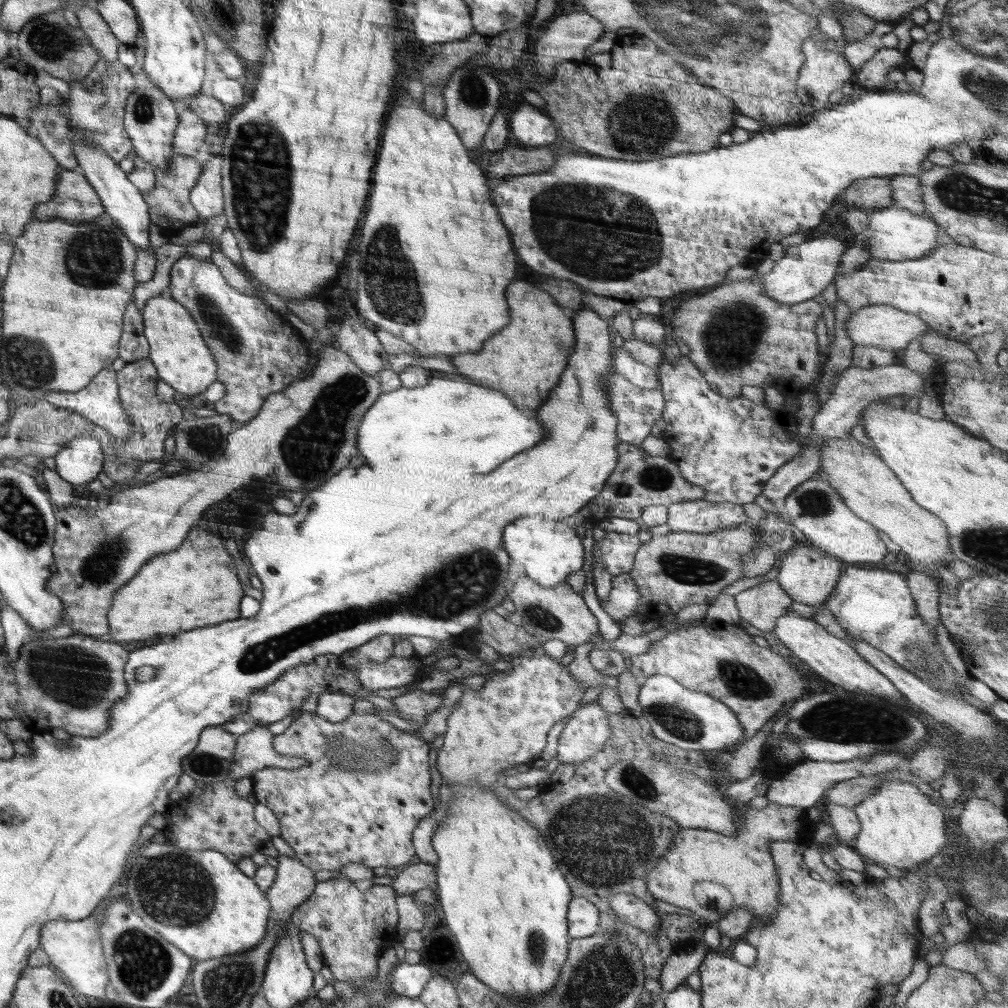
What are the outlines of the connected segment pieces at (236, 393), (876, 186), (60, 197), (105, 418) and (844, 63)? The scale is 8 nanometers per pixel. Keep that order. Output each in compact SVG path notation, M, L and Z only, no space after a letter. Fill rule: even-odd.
M189 253L179 258L170 270L167 294L186 308L200 329L200 334L216 361L217 380L226 386L226 394L210 406L215 408L217 414L231 416L236 425L243 425L256 416L268 395L283 391L290 383L298 380L303 368L309 364L310 342L292 326L288 326L280 316L276 316L266 301L258 296L248 296L229 285L220 269L210 260L202 261Z
M874 176L853 180L842 192L844 204L869 212L890 207L893 199L891 176Z
M64 170L57 177L57 190L55 196L36 208L36 220L54 220L60 218L58 208L64 206L68 200L76 200L80 204L80 214L66 214L70 216L68 221L71 222L89 222L98 219L105 212L99 193L95 191L90 181L81 171Z
M104 369L100 371L94 379L88 383L86 388L76 392L49 392L44 395L44 400L56 407L65 408L77 412L80 416L86 417L94 424L102 425L112 436L112 448L122 448L126 446L127 438L131 433L131 422L129 416L123 411L119 390L117 385L117 373L114 369Z
M810 39L801 47L805 63L799 70L795 93L804 105L811 106L817 113L831 107L829 96L854 77L855 70L842 53L826 50Z

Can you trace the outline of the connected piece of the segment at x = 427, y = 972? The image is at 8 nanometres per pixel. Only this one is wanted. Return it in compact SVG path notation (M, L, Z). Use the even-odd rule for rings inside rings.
M404 961L389 974L389 987L396 995L417 998L432 977L434 973L423 963L408 964Z

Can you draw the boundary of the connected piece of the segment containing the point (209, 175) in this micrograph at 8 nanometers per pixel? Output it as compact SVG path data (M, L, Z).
M219 154L206 160L196 186L190 191L190 202L200 219L214 218L223 212L222 159Z

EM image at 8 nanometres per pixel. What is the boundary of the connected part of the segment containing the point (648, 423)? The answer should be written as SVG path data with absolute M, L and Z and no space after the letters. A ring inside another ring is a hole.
M613 372L605 380L605 385L607 386L607 395L611 402L611 409L615 412L618 419L617 444L624 442L640 447L644 438L650 436L650 430L652 430L656 420L660 420L662 412L664 412L665 400L662 391L659 388L654 390L640 388L617 372Z

